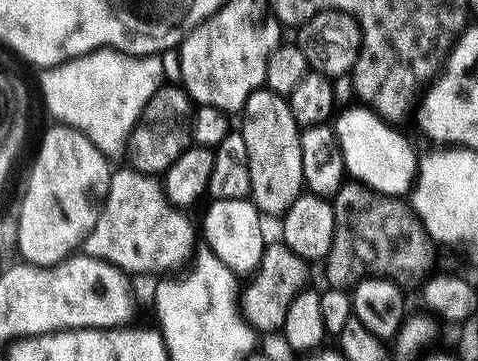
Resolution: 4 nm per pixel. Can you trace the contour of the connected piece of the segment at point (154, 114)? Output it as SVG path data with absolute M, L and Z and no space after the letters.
M176 84L161 85L150 96L146 108L142 108L140 119L130 132L126 143L127 165L139 174L163 175L189 147L193 114L194 103L185 90Z

